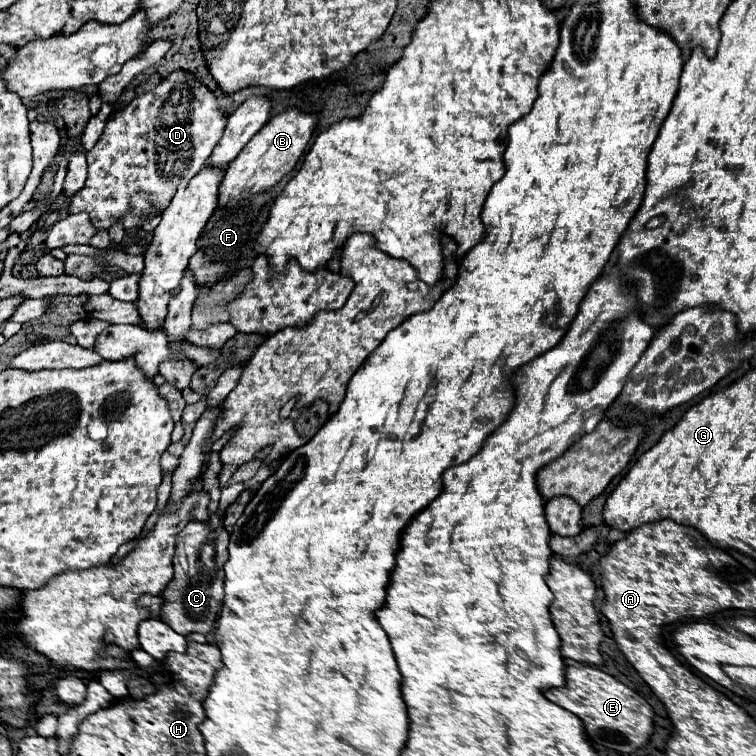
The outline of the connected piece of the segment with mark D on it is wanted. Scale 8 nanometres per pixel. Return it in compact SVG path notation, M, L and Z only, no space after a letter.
M175 70L151 92L137 96L123 110L117 110L105 126L97 144L87 152L89 174L85 186L71 198L69 212L87 212L97 230L109 228L117 218L125 220L125 230L133 234L141 226L141 218L163 210L173 198L177 186L187 184L211 156L227 124L227 116L219 106L219 98L201 80L187 70Z

